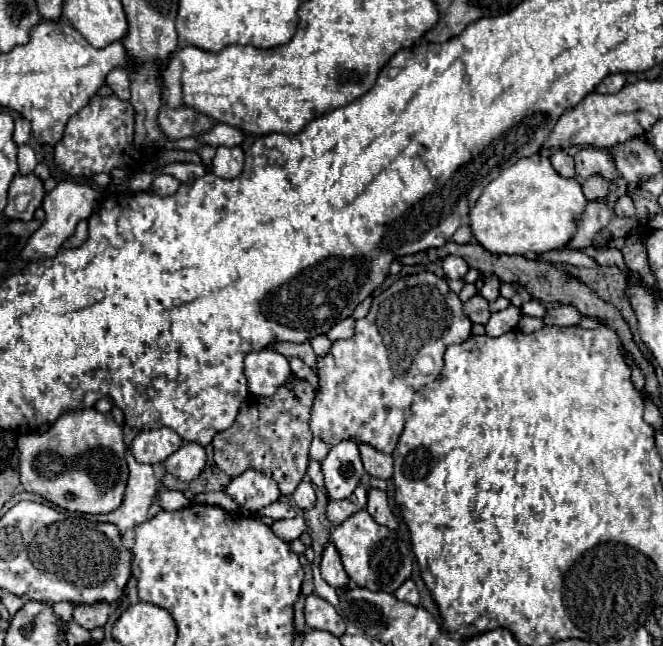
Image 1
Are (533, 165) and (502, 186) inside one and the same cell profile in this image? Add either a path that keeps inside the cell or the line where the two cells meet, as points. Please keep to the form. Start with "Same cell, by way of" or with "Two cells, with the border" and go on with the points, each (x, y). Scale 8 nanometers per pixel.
Same cell, by way of (517, 178)

